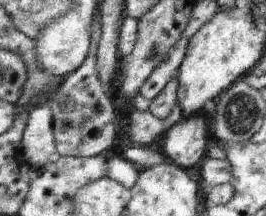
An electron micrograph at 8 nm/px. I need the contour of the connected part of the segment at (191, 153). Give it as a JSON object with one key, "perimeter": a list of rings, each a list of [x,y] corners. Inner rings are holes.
{"perimeter":[[[203,114],[184,118],[164,133],[165,159],[192,174],[208,149],[208,127]]]}

